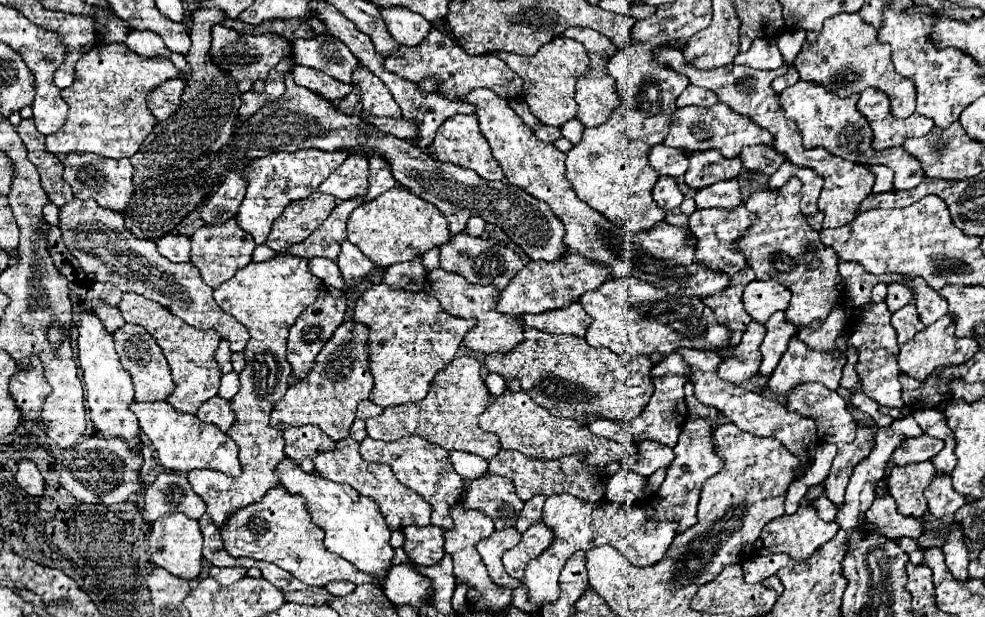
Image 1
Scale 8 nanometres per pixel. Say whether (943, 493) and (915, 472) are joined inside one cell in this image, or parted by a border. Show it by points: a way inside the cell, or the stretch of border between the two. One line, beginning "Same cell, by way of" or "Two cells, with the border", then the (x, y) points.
Two cells, with the border (928, 515), (927, 501), (924, 497), (923, 492), (926, 490), (926, 487), (930, 484), (932, 477), (937, 472)

